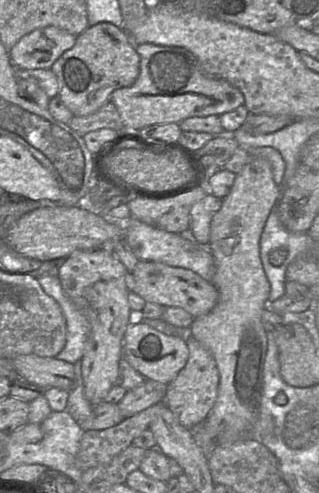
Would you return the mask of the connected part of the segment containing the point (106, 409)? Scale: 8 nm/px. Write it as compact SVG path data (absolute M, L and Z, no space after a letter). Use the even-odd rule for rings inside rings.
M81 360L74 363L75 381L69 391L66 410L83 431L110 428L124 419L118 404L101 402L91 405L84 395Z

